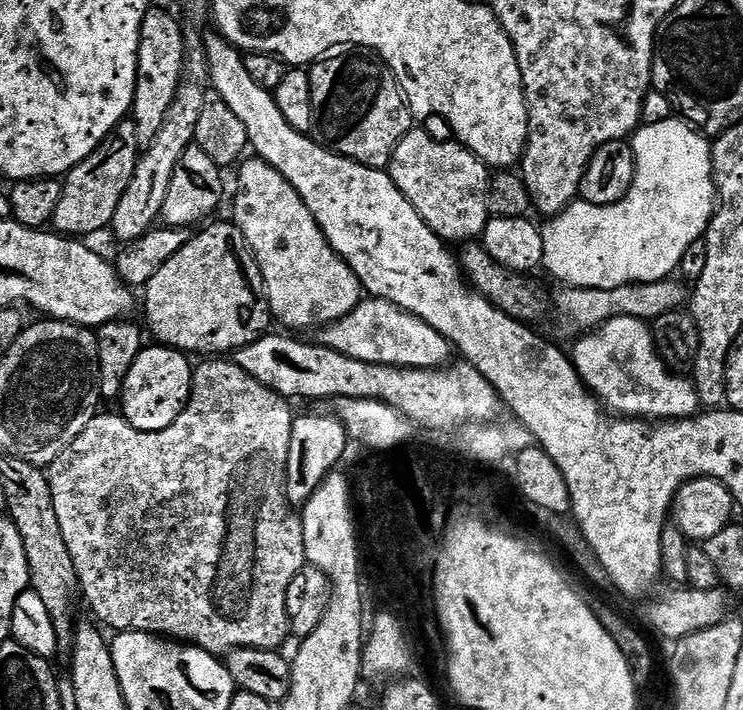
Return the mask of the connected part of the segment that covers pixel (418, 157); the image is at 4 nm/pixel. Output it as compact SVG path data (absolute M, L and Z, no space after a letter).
M413 127L411 132L406 134L406 138L402 138L402 142L398 142L398 150L394 150L394 158L390 165L390 175L393 182L398 186L398 190L402 190L404 197L410 202L410 206L414 206L414 210L418 210L420 217L427 222L427 224L436 231L436 235L445 242L453 242L452 240L464 240L463 242L472 242L477 238L483 237L484 228L488 225L490 219L490 213L488 210L488 185L490 183L490 169L487 164L483 164L473 152L465 148L463 144L459 142L453 142L448 140L435 140L428 132L423 132L423 127Z

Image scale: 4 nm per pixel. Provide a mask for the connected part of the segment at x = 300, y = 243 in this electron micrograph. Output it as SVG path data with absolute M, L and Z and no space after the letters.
M248 158L239 165L240 189L236 192L236 217L234 223L242 230L246 242L252 248L260 273L264 279L264 291L273 317L276 316L288 328L318 328L333 325L343 316L349 316L360 305L362 289L360 279L350 266L332 249L324 237L314 214L302 202L298 190L274 170L265 160Z

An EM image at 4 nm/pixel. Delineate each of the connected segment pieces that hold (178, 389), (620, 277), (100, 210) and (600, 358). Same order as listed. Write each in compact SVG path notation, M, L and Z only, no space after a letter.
M146 346L138 354L130 374L126 374L122 393L122 415L139 432L166 430L182 414L192 393L193 365L185 353L167 346Z
M673 118L666 122L654 122L644 124L636 129L631 137L632 153L636 159L636 177L632 183L632 189L624 195L622 200L616 204L598 206L579 198L573 200L572 205L560 212L559 215L551 217L542 228L542 250L544 251L543 271L548 271L556 280L561 280L561 285L570 288L601 288L610 290L614 287L626 286L627 284L654 283L659 280L667 280L673 275L672 272L684 260L684 255L692 248L692 243L699 241L707 233L708 223L718 207L718 193L716 191L716 177L712 171L712 145L701 133L697 132L687 120Z
M131 118L118 121L104 141L63 177L62 199L58 210L54 210L51 227L65 238L88 238L84 236L92 236L103 228L105 231L112 223L114 210L118 210L118 202L122 202L122 194L126 194L126 186L130 186L130 178L134 178L141 151L136 124Z
M616 317L580 337L582 338L577 342L576 349L571 349L570 352L572 365L576 367L576 373L584 379L584 385L589 392L609 413L620 418L635 418L645 422L687 420L688 417L697 415L701 402L695 384L687 375L677 374L666 367L656 349L649 321Z

